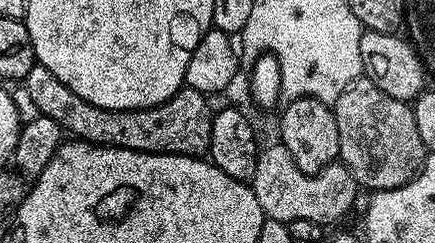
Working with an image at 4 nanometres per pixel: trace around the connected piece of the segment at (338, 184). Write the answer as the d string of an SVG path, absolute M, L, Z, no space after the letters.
M273 143L269 149L259 150L250 184L265 218L285 223L306 219L325 227L331 226L331 221L346 216L358 194L354 175L350 175L342 163L327 165L320 173L298 171L298 163L290 159L290 151L286 151L286 147L279 143Z

